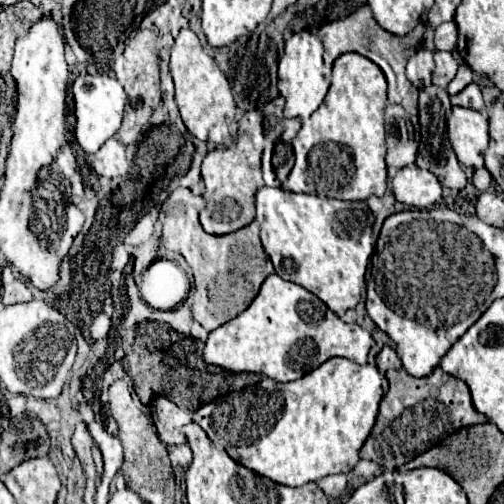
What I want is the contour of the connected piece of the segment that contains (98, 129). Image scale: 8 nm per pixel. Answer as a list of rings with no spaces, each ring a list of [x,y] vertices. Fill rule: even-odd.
[[[78,75],[72,83],[72,95],[74,95],[74,113],[76,113],[76,141],[80,143],[80,147],[86,153],[96,153],[100,149],[100,145],[114,137],[120,129],[122,123],[122,115],[124,115],[124,107],[128,101],[128,95],[124,91],[124,87],[118,83],[116,77],[110,75]]]

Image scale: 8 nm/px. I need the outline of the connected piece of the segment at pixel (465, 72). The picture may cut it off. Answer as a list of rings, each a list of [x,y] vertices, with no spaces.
[[[462,63],[460,67],[458,67],[458,73],[456,73],[456,77],[448,83],[448,87],[446,87],[446,91],[450,93],[450,95],[456,95],[456,93],[460,93],[466,85],[470,85],[472,83],[472,69],[466,65],[466,63]]]

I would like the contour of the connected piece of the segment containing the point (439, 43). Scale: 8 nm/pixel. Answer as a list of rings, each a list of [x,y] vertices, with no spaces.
[[[450,21],[450,23],[442,23],[438,29],[436,29],[436,49],[440,51],[454,51],[456,49],[456,39],[458,39],[458,29],[456,29],[456,23]]]

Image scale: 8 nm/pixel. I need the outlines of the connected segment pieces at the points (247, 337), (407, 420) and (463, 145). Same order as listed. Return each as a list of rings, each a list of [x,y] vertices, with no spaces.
[[[272,273],[266,277],[266,281],[260,287],[260,293],[256,295],[256,299],[250,303],[250,307],[246,311],[242,311],[236,319],[224,323],[222,327],[214,329],[208,335],[202,357],[206,363],[218,365],[218,367],[234,371],[234,373],[250,371],[250,373],[266,375],[274,381],[296,381],[332,357],[346,357],[354,363],[364,365],[372,343],[374,343],[372,335],[368,331],[364,331],[360,325],[344,323],[316,295],[312,295],[304,287],[284,281],[280,275]]]
[[[388,345],[376,355],[376,367],[378,371],[384,371],[390,383],[388,393],[380,401],[380,417],[386,421],[382,435],[392,447],[398,465],[406,465],[410,459],[432,449],[460,427],[470,427],[488,421],[482,413],[474,409],[468,385],[458,377],[444,373],[440,367],[436,367],[428,377],[412,377],[402,367],[402,361],[396,351]]]
[[[454,107],[448,119],[448,137],[462,165],[484,167],[484,151],[488,147],[488,117],[480,111]]]

